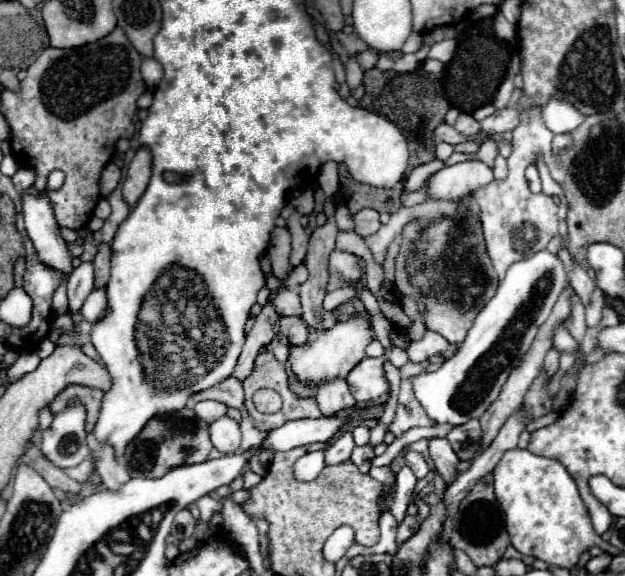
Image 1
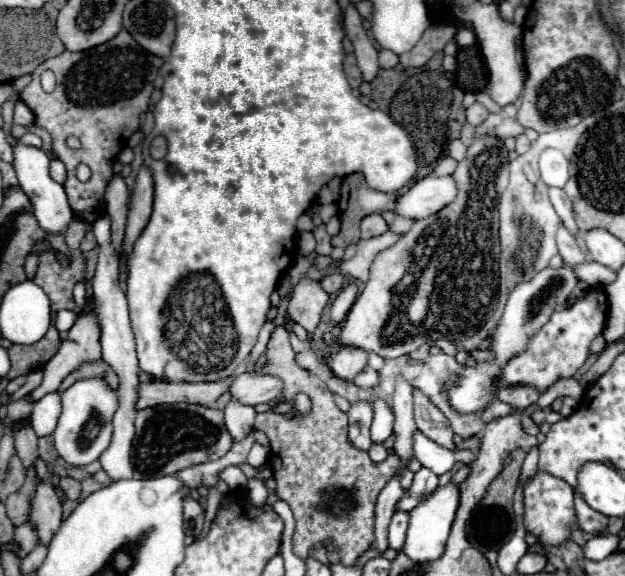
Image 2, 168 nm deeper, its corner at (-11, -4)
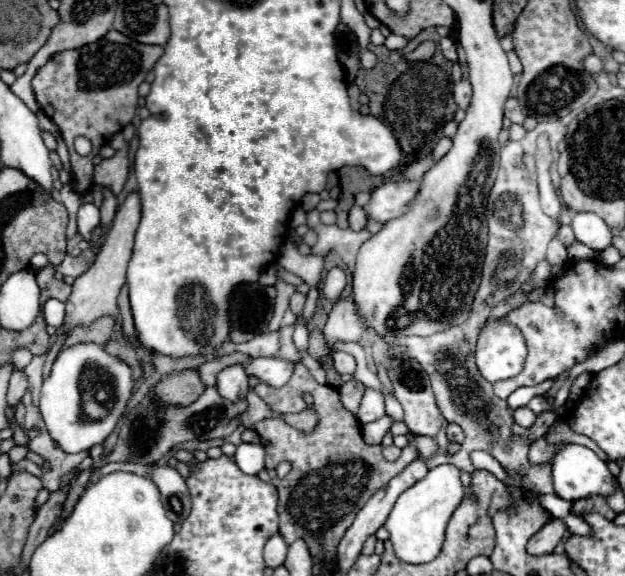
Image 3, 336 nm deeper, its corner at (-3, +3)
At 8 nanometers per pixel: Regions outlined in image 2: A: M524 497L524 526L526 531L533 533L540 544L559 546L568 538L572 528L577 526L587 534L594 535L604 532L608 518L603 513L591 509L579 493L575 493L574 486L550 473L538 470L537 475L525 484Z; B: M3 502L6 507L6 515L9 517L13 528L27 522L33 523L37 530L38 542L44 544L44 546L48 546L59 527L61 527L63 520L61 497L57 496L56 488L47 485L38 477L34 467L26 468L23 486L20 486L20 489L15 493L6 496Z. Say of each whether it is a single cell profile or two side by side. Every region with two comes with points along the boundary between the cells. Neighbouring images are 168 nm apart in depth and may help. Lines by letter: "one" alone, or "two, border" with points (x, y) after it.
A: two, border (575, 493), (573, 495), (573, 508), (577, 525)
B: two, border (42, 481), (35, 489), (30, 504), (28, 521)

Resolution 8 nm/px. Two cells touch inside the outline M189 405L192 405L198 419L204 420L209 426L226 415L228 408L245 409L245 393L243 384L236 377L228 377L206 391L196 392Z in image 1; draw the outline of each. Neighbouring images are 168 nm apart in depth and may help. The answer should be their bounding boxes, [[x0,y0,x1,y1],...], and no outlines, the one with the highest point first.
[[189,377,245,412],[192,400,228,426]]

